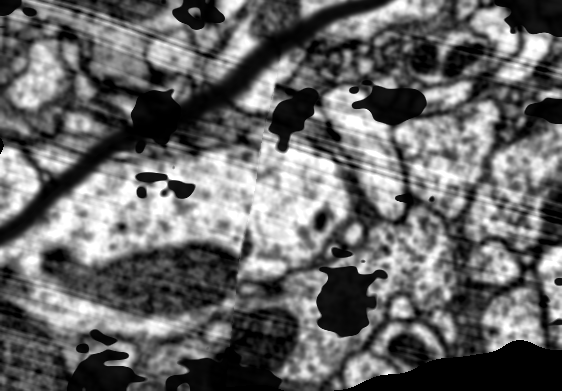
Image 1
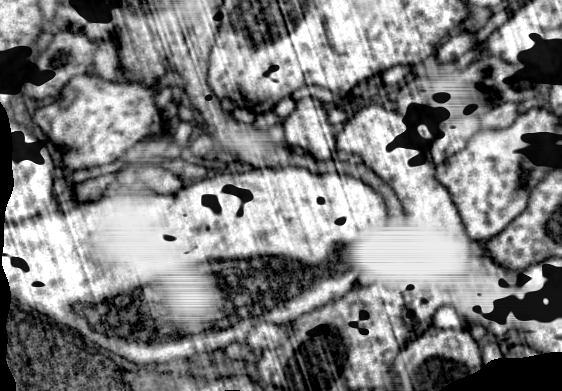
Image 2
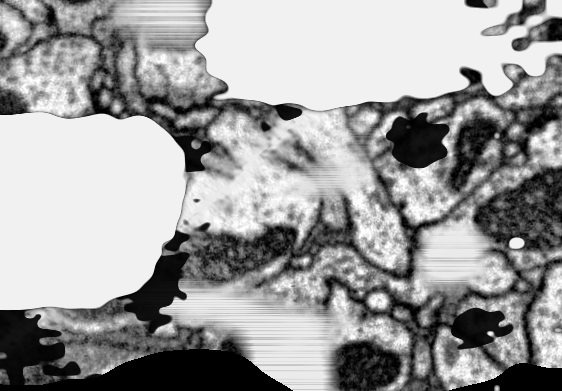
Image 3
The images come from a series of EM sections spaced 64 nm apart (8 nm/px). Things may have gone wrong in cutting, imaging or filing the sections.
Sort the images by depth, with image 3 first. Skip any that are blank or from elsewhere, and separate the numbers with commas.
3, 2, 1

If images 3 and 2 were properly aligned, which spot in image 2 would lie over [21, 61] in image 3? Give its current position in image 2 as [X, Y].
[94, 74]

